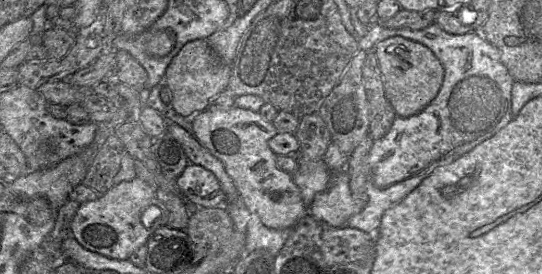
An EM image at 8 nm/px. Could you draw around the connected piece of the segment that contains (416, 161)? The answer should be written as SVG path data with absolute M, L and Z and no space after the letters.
M374 20L368 24L368 33L360 37L359 49L375 51L376 45L393 36L421 43L428 47L444 67L444 79L437 96L420 113L410 117L397 116L390 131L381 139L374 141L366 167L366 188L369 200L363 210L348 220L348 226L373 233L375 240L386 210L395 206L410 194L420 182L435 168L451 163L478 144L491 138L514 119L512 113L512 88L515 82L501 60L501 53L491 44L482 32L450 34L435 22L421 30L408 28L389 29Z

